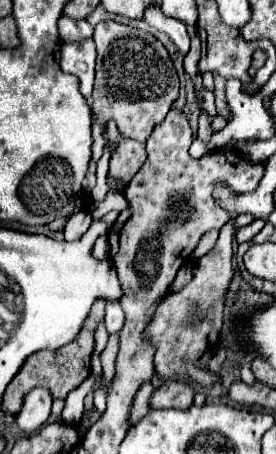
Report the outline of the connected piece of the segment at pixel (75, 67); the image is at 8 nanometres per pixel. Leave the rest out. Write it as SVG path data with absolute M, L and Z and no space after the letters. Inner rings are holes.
M82 40L78 44L62 44L62 60L60 66L64 72L80 78L80 92L90 98L94 86L94 62L96 48L92 40Z

